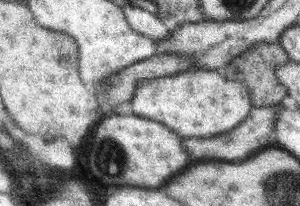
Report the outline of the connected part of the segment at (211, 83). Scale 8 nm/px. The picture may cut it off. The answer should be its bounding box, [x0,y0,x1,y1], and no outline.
[132,69,250,137]

